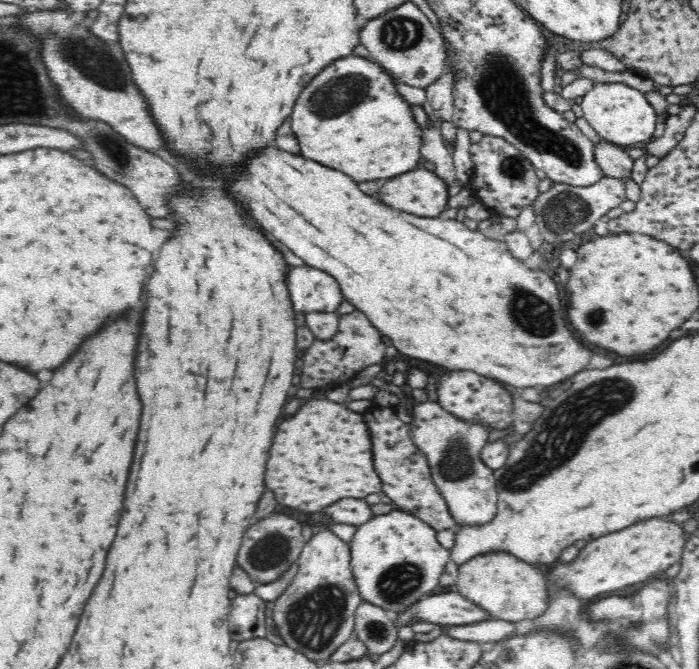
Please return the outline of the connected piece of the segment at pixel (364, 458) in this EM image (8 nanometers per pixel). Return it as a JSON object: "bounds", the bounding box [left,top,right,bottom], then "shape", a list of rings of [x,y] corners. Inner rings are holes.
{"bounds":[266,394,382,512],"shape":[[[326,394],[314,396],[292,418],[284,420],[276,428],[266,468],[266,488],[274,492],[276,500],[282,506],[298,508],[302,512],[320,512],[342,498],[366,498],[368,494],[380,492],[382,482],[372,466],[372,444],[362,414],[350,412],[342,404],[328,400]]]}

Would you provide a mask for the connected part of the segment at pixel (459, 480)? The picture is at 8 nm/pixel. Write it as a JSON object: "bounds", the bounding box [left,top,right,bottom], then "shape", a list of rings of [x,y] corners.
{"bounds":[410,401,497,527],"shape":[[[434,401],[417,402],[412,408],[410,438],[426,455],[432,480],[441,492],[457,527],[487,524],[497,514],[497,481],[493,470],[481,459],[481,450],[487,445],[493,428],[479,422],[465,422],[450,414]]]}

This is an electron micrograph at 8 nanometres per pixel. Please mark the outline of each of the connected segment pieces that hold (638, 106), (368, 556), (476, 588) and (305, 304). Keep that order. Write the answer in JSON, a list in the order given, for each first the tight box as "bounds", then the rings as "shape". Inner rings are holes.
[{"bounds":[582,84,658,146],"shape":[[[596,84],[582,97],[583,117],[602,140],[619,146],[646,143],[654,134],[658,114],[644,93],[626,84]]]},{"bounds":[349,508,451,614],"shape":[[[396,508],[358,527],[349,543],[350,564],[362,601],[394,614],[434,592],[444,566],[451,560],[449,550],[438,543],[436,532],[416,516]]]},{"bounds":[455,552,550,623],"shape":[[[492,552],[459,565],[455,588],[464,598],[486,611],[491,619],[516,623],[537,619],[548,608],[550,596],[546,573],[547,570],[538,565],[516,560],[508,552]]]},{"bounds":[286,266,344,312],"shape":[[[310,266],[288,268],[286,284],[296,312],[335,312],[344,300],[336,280]]]}]

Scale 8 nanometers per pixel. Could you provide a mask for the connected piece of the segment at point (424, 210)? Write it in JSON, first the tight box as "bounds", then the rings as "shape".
{"bounds":[380,170,448,217],"shape":[[[412,170],[380,188],[380,200],[392,208],[421,217],[438,217],[448,204],[448,185],[442,177],[428,170]]]}

